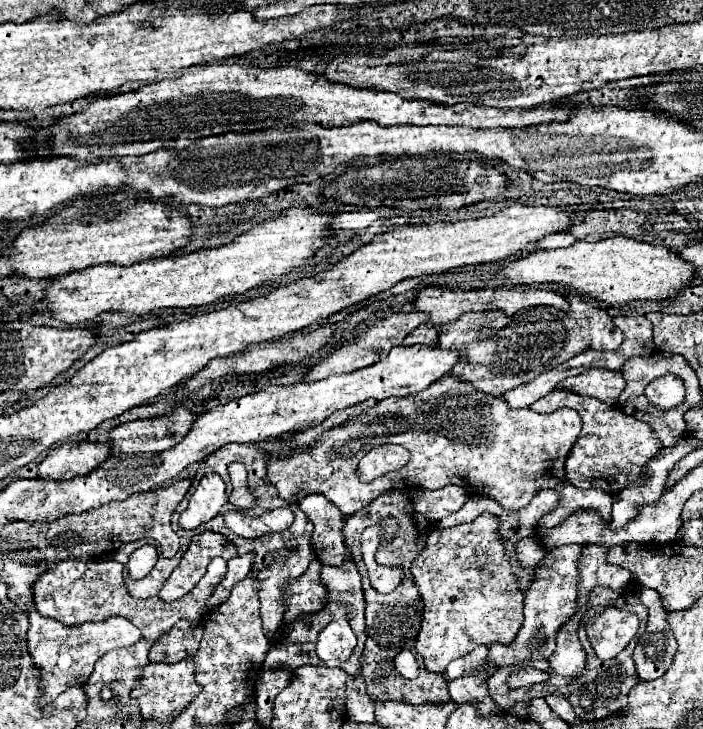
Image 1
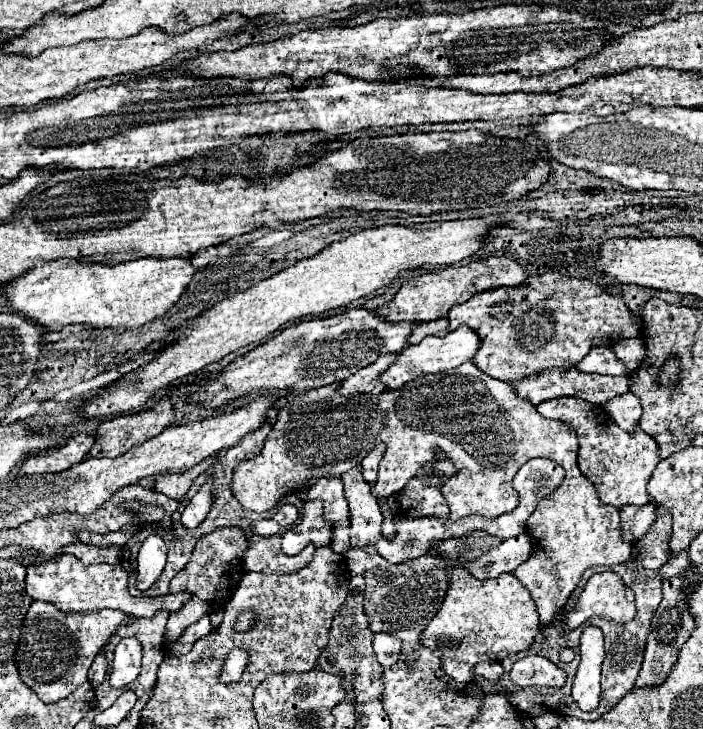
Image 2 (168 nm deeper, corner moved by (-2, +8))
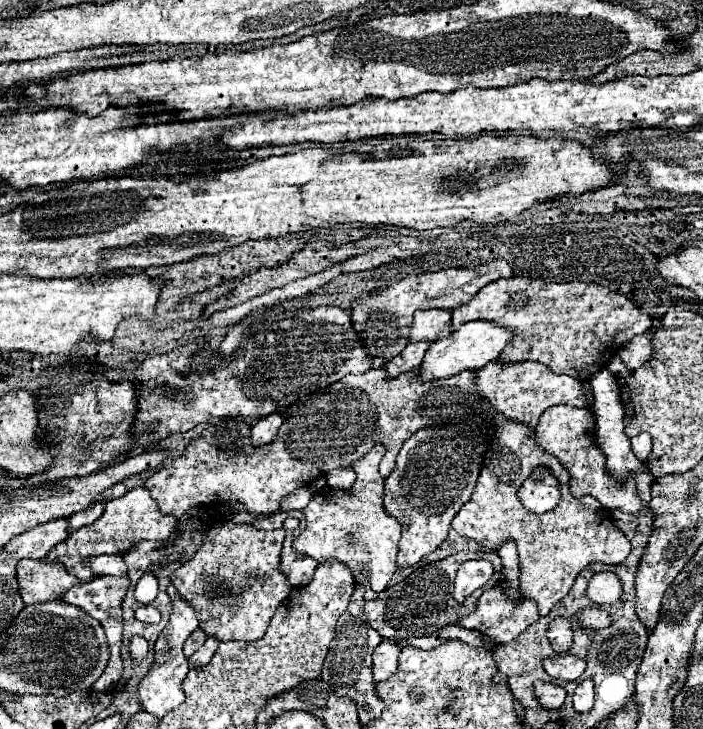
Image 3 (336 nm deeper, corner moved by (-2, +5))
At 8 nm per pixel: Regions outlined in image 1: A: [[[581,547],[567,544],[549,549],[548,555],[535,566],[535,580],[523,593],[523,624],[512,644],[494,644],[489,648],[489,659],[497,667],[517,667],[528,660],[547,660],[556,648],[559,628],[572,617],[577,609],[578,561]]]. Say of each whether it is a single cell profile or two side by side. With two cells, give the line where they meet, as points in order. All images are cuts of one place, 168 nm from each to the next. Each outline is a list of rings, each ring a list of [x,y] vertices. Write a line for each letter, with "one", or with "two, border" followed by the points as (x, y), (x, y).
A: one

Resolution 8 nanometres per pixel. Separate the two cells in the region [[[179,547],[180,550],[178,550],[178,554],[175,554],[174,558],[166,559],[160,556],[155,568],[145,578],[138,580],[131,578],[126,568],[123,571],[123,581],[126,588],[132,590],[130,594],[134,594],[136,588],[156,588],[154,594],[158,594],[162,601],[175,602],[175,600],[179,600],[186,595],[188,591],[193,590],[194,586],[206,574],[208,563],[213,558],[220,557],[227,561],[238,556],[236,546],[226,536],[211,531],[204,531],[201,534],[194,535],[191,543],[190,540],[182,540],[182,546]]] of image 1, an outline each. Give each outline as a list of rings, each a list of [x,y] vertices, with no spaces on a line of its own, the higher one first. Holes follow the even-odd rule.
[[[204,531],[194,538],[178,565],[160,590],[158,597],[164,602],[175,602],[193,590],[207,572],[208,563],[220,557],[230,560],[238,556],[236,546],[226,536]]]
[[[182,540],[182,546],[179,546],[180,550],[178,550],[178,554],[175,554],[174,558],[166,559],[160,556],[155,568],[145,578],[138,580],[131,578],[126,568],[125,571],[123,571],[123,581],[126,588],[132,590],[130,594],[134,594],[136,588],[156,588],[154,594],[159,594],[166,580],[168,580],[170,574],[172,574],[172,571],[180,565],[182,556],[190,544],[190,540]]]

